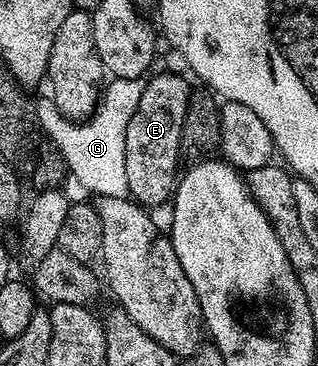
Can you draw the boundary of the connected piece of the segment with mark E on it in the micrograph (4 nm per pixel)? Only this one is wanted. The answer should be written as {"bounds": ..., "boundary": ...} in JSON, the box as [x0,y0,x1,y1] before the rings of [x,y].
{"bounds":[124,72,192,210],"boundary":[[[162,72],[159,76],[153,76],[151,75],[145,81],[140,102],[137,103],[135,113],[128,121],[124,141],[124,169],[127,175],[128,196],[146,210],[153,210],[152,208],[164,203],[165,200],[167,203],[176,187],[176,181],[180,175],[178,155],[183,155],[184,152],[182,147],[184,114],[188,114],[188,102],[192,95],[192,88],[189,88],[180,77],[173,76],[170,72]]]}

